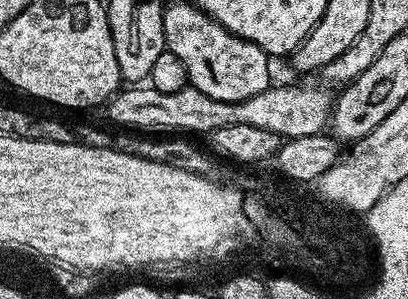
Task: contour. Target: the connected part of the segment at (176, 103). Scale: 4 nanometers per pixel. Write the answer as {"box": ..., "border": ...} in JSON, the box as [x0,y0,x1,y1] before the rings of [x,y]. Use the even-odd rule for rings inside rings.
{"box":[104,84,335,140],"border":[[[134,84],[119,90],[106,103],[104,113],[118,125],[115,127],[130,132],[177,132],[182,136],[210,136],[220,128],[232,128],[232,124],[252,124],[252,128],[264,128],[285,140],[323,133],[329,127],[335,99],[335,95],[330,95],[322,86],[272,84],[256,96],[248,96],[248,100],[225,102],[212,100],[212,96],[204,96],[204,92],[189,84],[171,93],[158,92],[146,84]]]}

